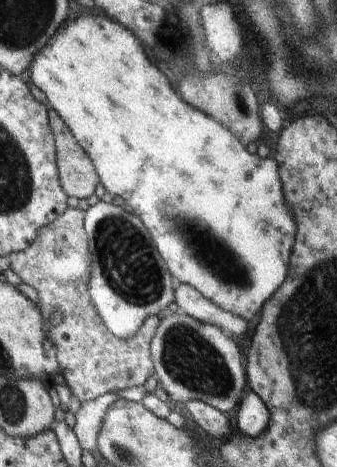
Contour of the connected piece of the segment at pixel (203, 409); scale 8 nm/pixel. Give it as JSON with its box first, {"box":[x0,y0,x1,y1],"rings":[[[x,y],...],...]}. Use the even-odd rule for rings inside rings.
{"box":[186,400,232,441],"rings":[[[199,400],[188,401],[186,406],[193,421],[209,435],[209,438],[225,441],[232,436],[231,425],[222,411]]]}

